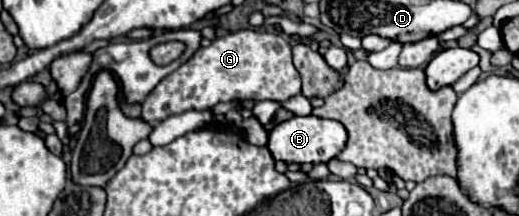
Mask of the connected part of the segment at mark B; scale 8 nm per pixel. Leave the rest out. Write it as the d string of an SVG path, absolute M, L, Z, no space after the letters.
M306 115L306 117L290 117L278 125L274 125L274 129L270 131L268 137L268 149L272 153L272 157L276 161L284 161L288 165L296 163L296 165L304 165L304 163L326 163L332 157L336 157L344 145L346 145L346 129L332 119L320 119L314 115Z

